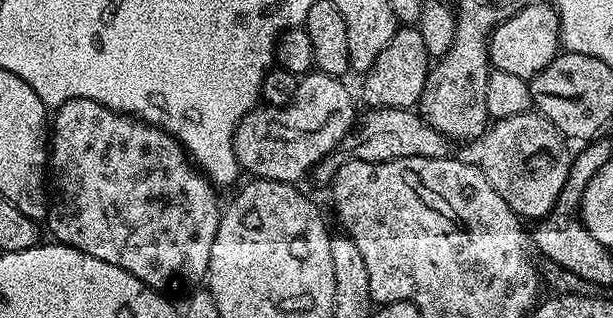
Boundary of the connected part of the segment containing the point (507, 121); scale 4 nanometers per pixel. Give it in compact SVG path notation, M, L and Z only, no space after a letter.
M538 111L515 114L496 120L481 138L477 164L489 179L493 191L509 203L520 219L542 219L557 203L561 187L569 175L572 150L567 150L568 138Z

